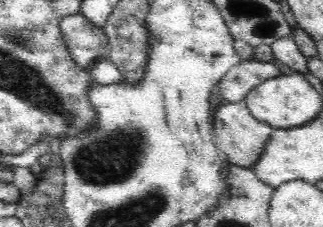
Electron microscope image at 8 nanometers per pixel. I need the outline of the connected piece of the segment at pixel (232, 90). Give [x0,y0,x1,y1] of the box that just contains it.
[218,59,281,102]

